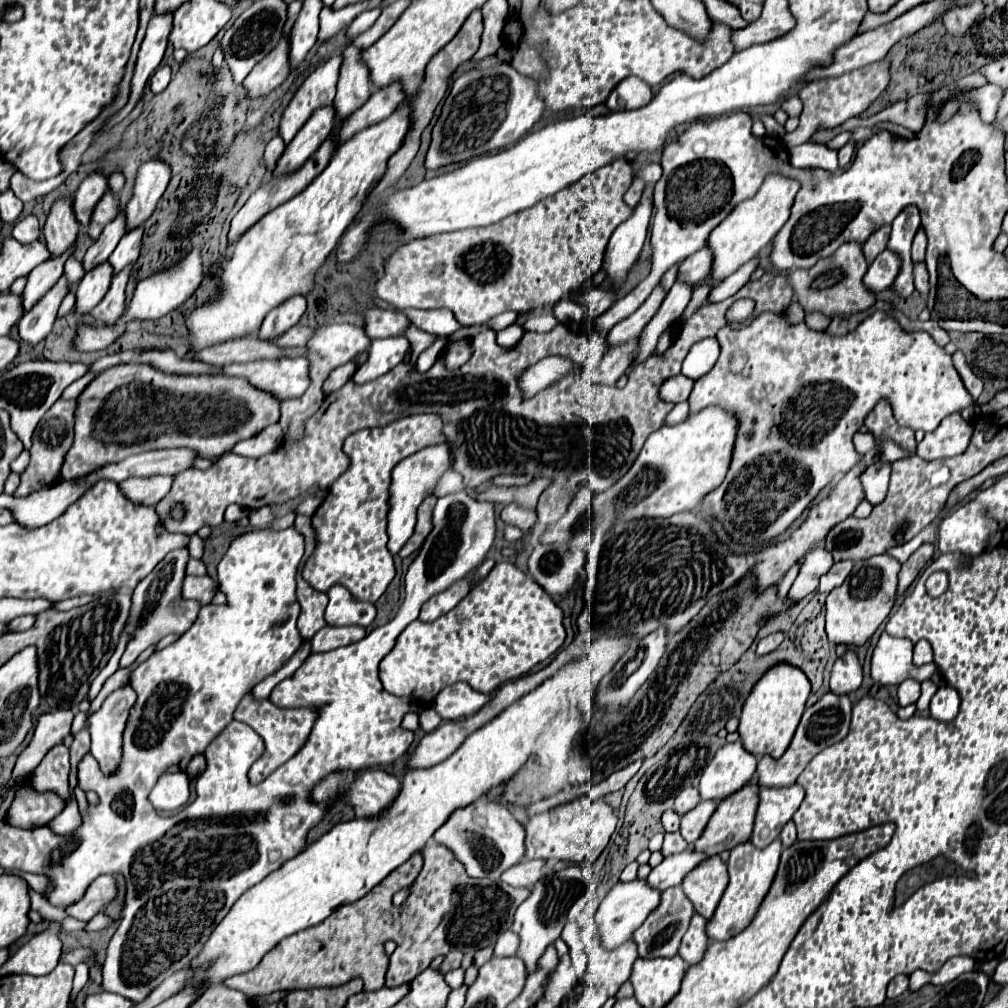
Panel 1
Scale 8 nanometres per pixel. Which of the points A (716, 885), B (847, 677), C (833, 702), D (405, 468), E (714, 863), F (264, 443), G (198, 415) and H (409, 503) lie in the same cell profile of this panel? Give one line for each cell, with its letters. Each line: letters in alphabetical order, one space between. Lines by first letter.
A E
B
C
D H
F
G

